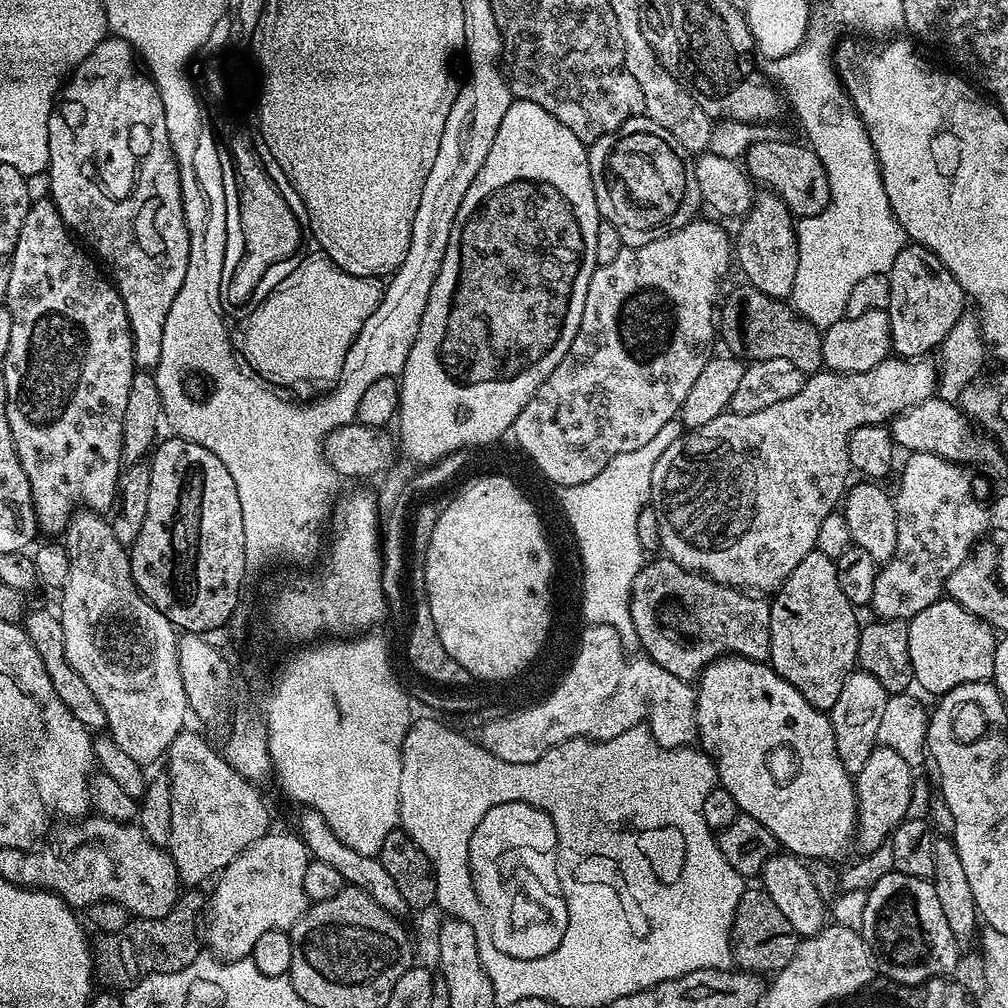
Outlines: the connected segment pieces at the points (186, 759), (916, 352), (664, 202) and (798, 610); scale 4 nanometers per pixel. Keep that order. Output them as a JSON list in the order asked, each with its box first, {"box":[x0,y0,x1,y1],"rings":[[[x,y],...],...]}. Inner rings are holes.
[{"box":[166,730,268,886],"rings":[[[185,730],[174,738],[168,747],[166,761],[168,760],[168,785],[170,786],[170,838],[166,851],[172,855],[174,866],[178,870],[181,881],[188,886],[200,886],[203,880],[211,881],[213,877],[224,871],[224,867],[242,850],[246,850],[258,838],[268,835],[268,808],[260,797],[255,783],[246,779],[238,770],[234,770],[224,761],[223,755],[208,745],[204,736],[196,732]]]},{"box":[887,242,966,359],"rings":[[[915,242],[905,245],[888,273],[890,298],[887,306],[893,353],[903,359],[929,355],[965,315],[966,293],[944,264],[928,248]]]},{"box":[588,114,702,248],"rings":[[[643,114],[632,116],[622,122],[618,130],[595,140],[588,148],[588,165],[600,215],[612,223],[614,230],[618,230],[618,238],[622,238],[626,248],[646,246],[646,242],[654,242],[686,226],[697,219],[699,212],[696,211],[702,208],[693,153],[688,152],[686,146],[670,134],[670,130],[658,126],[658,122]]]},{"box":[770,551,861,710],"rings":[[[815,551],[806,554],[794,574],[770,600],[770,667],[810,706],[830,710],[846,686],[846,678],[857,667],[858,638],[861,621],[856,621],[857,609],[842,594],[838,586],[836,562]]]}]

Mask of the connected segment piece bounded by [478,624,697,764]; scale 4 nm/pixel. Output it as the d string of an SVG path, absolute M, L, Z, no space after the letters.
M588 624L585 629L584 633L579 633L574 655L570 660L572 665L569 666L568 673L564 672L555 681L554 687L547 695L529 703L529 708L524 708L521 712L508 712L505 716L490 721L481 730L480 736L478 735L478 743L487 752L502 758L502 762L529 764L542 758L542 754L546 754L554 746L567 740L581 738L609 740L630 728L643 725L644 719L648 719L646 721L648 731L664 748L683 748L691 745L697 739L696 688L689 681L670 674L670 670L662 670L662 666L658 666L643 654L637 654L636 657L627 656L624 653L626 645L620 639L620 633L610 626Z

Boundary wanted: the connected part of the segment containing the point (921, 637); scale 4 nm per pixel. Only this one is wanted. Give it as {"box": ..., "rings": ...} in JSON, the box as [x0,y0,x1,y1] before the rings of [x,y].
{"box":[908,598,998,698],"rings":[[[941,598],[936,600],[930,606],[926,606],[926,610],[922,610],[917,616],[912,617],[908,621],[908,631],[911,635],[912,641],[910,642],[910,662],[912,663],[912,679],[917,685],[921,684],[928,692],[933,692],[933,697],[939,698],[945,692],[954,690],[954,686],[962,686],[966,682],[982,682],[983,680],[991,681],[994,674],[994,650],[996,649],[996,642],[998,639],[997,633],[994,631],[991,624],[987,624],[982,618],[978,618],[974,614],[970,614],[970,610],[966,610],[958,602]]]}

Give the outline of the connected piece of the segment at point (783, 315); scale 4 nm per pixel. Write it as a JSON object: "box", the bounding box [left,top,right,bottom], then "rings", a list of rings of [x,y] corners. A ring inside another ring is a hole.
{"box":[718,282,824,374],"rings":[[[744,282],[741,284],[741,288],[730,289],[728,297],[726,297],[726,292],[718,308],[718,336],[721,341],[724,339],[724,344],[728,347],[725,349],[737,358],[747,357],[752,362],[772,358],[786,358],[802,373],[811,374],[821,371],[824,362],[822,358],[821,329],[816,328],[807,318],[801,316],[792,307],[791,303],[770,298],[750,283]]]}

